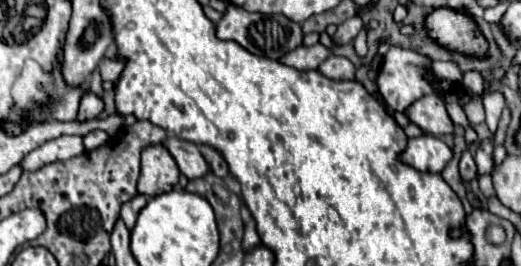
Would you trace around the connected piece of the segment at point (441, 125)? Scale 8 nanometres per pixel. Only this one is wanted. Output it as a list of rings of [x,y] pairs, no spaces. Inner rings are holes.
[[[438,96],[422,98],[420,102],[414,102],[406,116],[418,124],[426,134],[442,136],[442,134],[454,134],[454,122],[448,118],[448,112],[444,108],[444,102]]]

